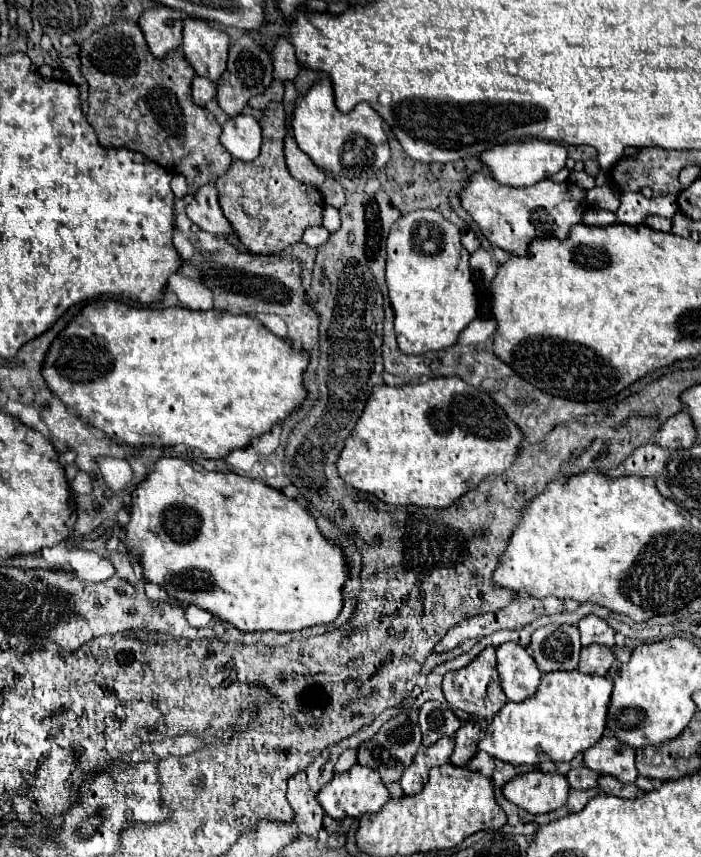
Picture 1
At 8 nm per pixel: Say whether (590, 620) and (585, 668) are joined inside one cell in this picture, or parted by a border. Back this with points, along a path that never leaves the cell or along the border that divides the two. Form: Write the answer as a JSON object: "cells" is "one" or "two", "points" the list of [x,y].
{"cells":"two","points":[[581,647],[591,646],[592,644],[599,644],[602,646],[607,646],[608,648],[616,649]]}

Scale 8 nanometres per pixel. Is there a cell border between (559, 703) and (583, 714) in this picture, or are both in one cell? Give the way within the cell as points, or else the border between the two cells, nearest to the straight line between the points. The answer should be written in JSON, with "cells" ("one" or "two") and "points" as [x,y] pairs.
{"cells":"one","points":[[581,703]]}

